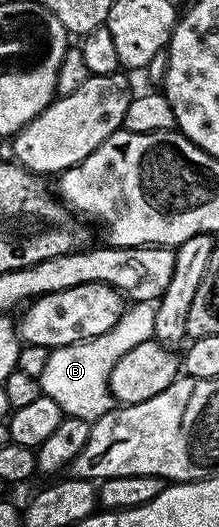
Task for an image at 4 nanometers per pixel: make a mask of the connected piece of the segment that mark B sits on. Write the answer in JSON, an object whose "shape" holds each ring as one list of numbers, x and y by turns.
{"shape":[[150,300,132,303,124,311,123,317,113,326,113,330,105,330,105,334,95,336,91,340,82,340,83,348,74,344,66,344,49,351,49,362,45,362,44,372,39,376,39,387,42,395,53,398,64,416,81,418,92,422,100,420,111,411,113,397,110,390,110,374,113,366,135,346,152,339,155,334,156,305]]}

